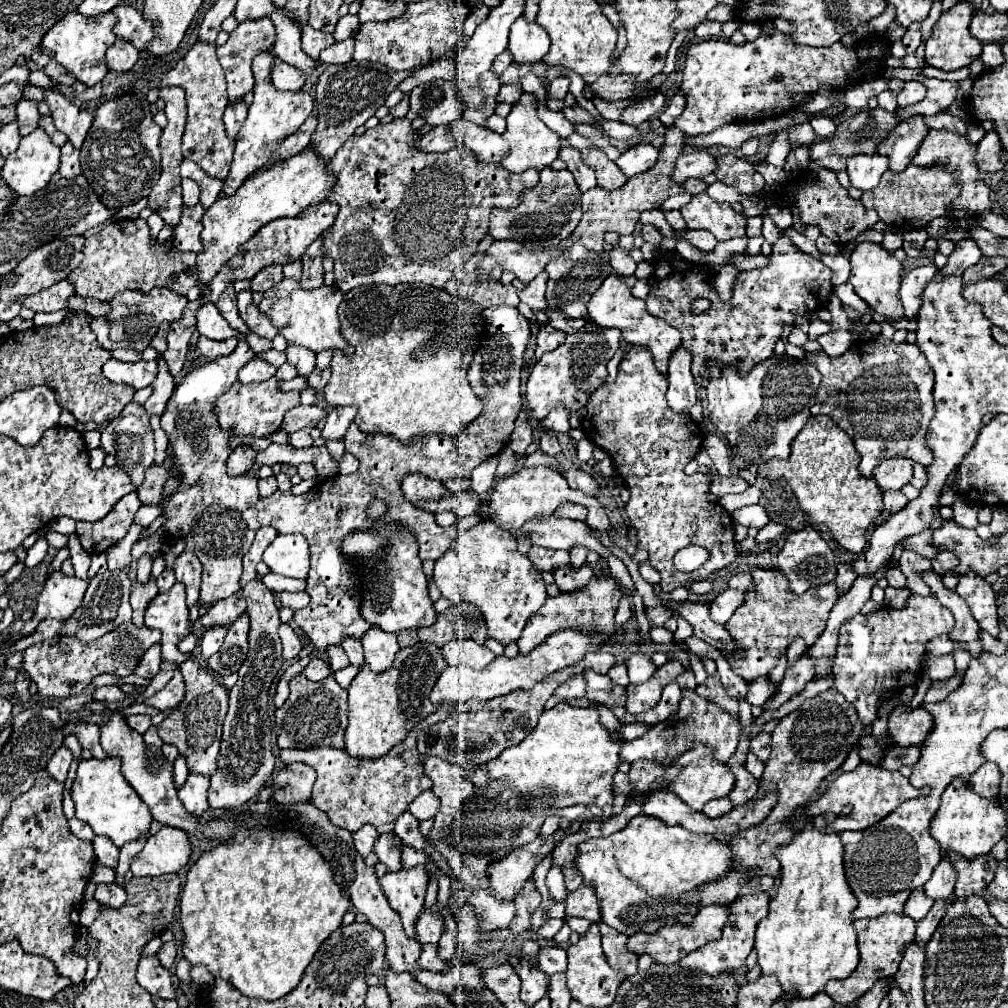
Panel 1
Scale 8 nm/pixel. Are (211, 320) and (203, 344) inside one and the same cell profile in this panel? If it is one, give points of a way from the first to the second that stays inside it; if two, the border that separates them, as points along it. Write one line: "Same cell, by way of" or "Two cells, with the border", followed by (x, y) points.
Two cells, with the border (201, 336), (208, 337), (208, 339), (213, 339), (216, 341), (225, 341), (231, 339), (232, 337), (238, 339)

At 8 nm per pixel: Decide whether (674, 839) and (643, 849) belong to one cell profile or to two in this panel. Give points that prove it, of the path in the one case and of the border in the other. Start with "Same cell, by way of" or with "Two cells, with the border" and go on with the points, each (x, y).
Same cell, by way of (658, 847)

